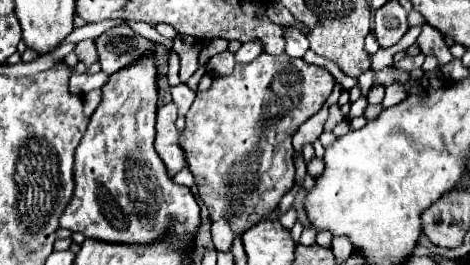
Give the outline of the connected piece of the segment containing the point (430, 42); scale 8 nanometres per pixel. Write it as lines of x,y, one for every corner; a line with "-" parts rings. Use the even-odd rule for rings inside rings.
422,23
422,31
420,31
420,37
418,37
418,45
420,45
420,51
424,55
436,55
440,65
452,61
452,53
448,49
448,45
444,43
444,37
440,31
436,31
436,27
428,25
428,23

